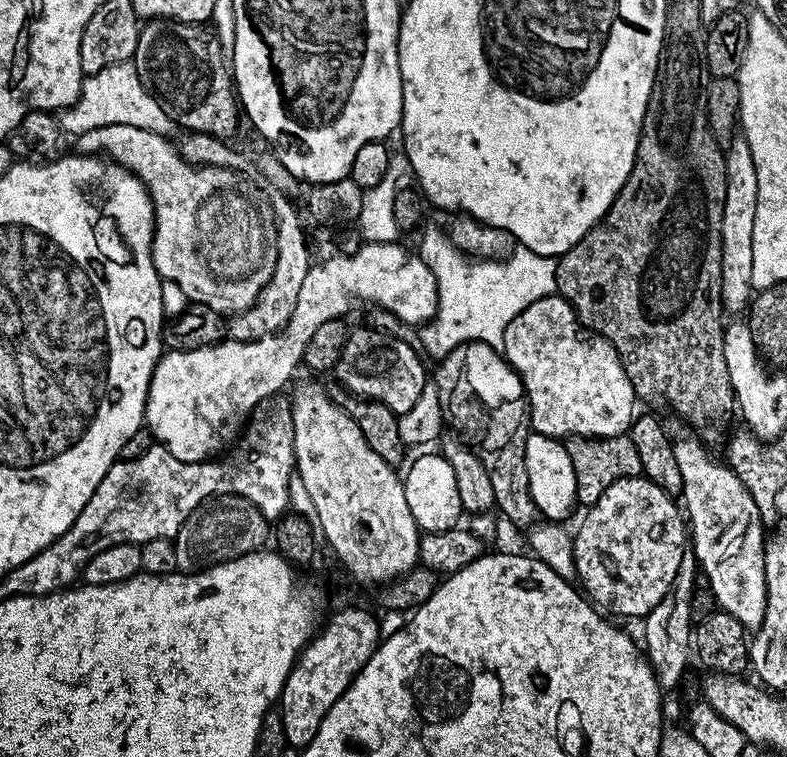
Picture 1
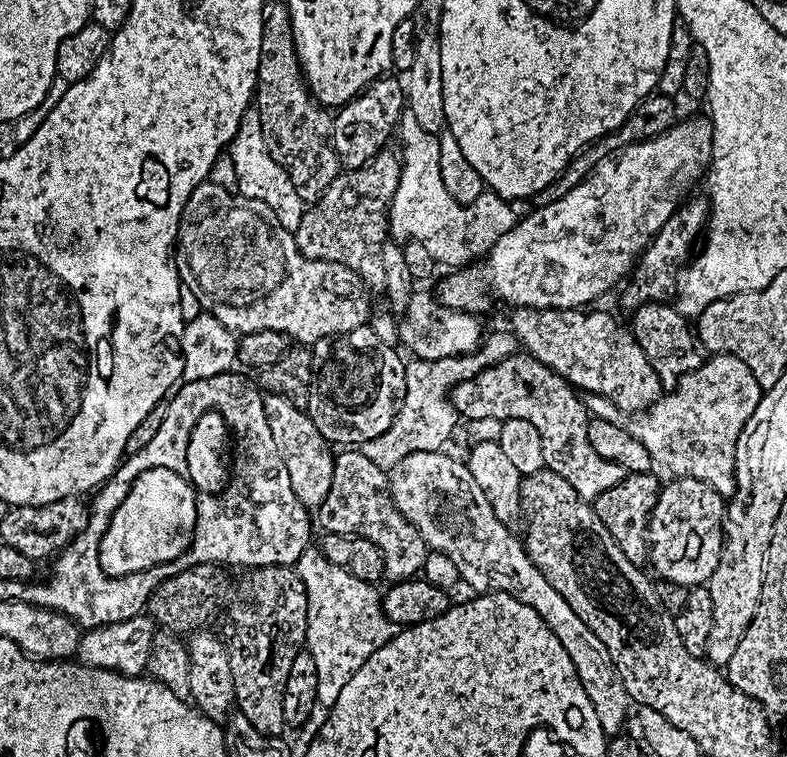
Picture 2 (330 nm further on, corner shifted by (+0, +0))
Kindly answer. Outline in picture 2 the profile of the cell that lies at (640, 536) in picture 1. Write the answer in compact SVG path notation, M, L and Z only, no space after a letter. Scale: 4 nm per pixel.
M681 476L669 481L661 487L652 517L648 519L648 547L651 563L656 563L655 575L689 586L707 585L724 549L725 497L698 478Z

